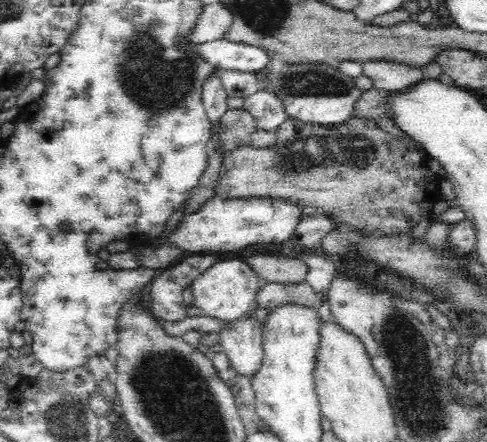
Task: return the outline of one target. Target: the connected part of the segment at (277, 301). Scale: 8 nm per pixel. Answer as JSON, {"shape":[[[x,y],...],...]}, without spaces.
{"shape":[[[306,281],[290,285],[262,282],[252,309],[272,310],[287,305],[298,305],[319,312],[326,302],[327,296],[323,292],[316,292]]]}

